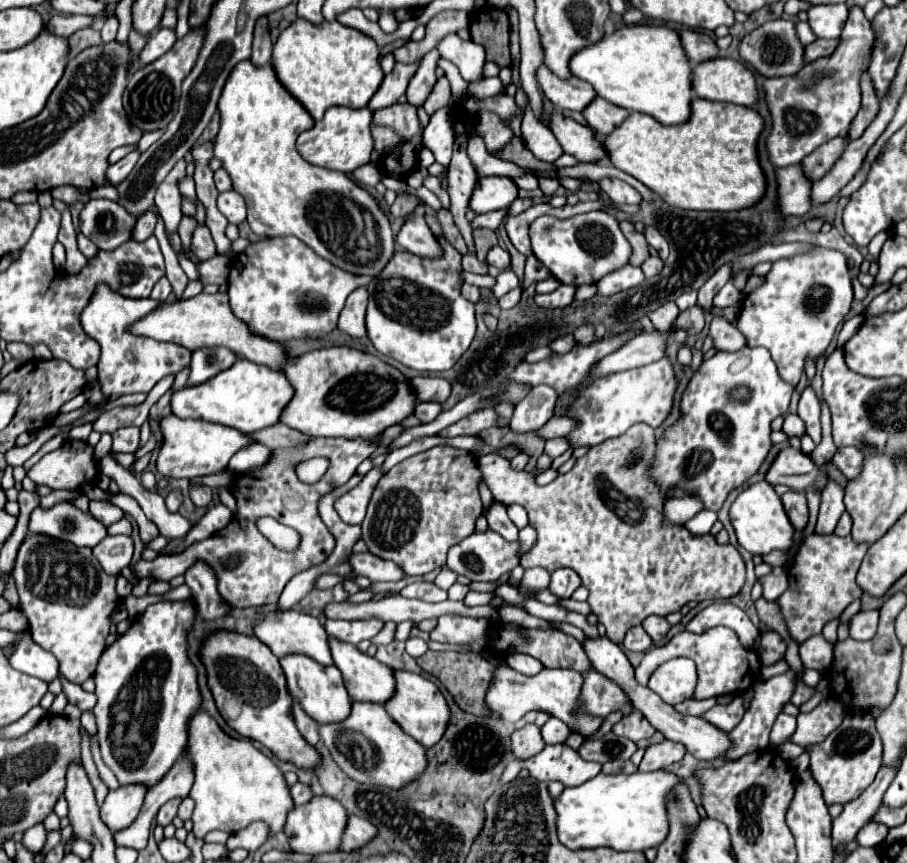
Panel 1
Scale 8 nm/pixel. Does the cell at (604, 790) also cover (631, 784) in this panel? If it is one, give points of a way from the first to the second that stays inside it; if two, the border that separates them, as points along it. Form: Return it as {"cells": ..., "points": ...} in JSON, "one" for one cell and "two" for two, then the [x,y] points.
{"cells":"one","points":[[618,792]]}

